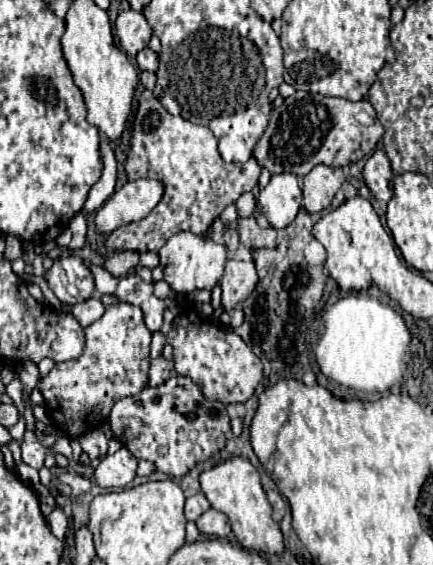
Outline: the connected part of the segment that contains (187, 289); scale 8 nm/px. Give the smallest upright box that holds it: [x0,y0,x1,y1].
[159,231,227,293]

